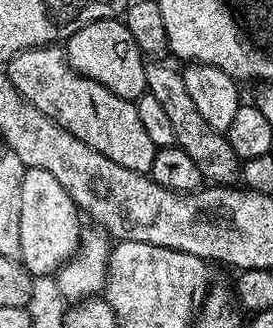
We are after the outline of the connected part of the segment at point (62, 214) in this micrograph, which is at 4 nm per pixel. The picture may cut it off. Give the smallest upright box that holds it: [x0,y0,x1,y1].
[16,169,80,276]

